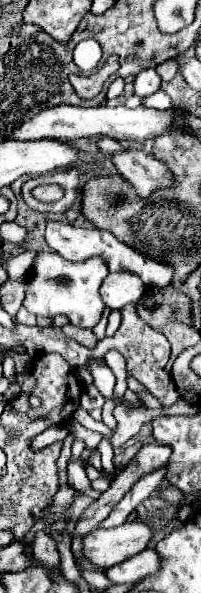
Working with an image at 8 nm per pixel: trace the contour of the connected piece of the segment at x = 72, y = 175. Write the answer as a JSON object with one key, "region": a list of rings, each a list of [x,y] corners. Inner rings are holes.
{"region":[[[72,168],[72,170],[66,170],[66,172],[52,172],[52,174],[44,174],[44,176],[32,178],[22,186],[22,196],[24,196],[26,204],[32,210],[38,210],[38,212],[66,212],[76,200],[78,174],[80,174],[78,168]],[[42,184],[58,184],[58,186],[62,186],[64,188],[62,200],[60,202],[40,202],[40,200],[36,200],[32,196],[32,190],[36,186],[42,186]]]}

